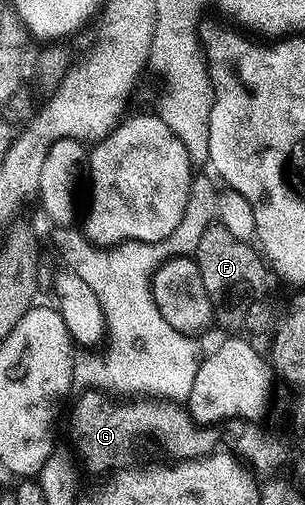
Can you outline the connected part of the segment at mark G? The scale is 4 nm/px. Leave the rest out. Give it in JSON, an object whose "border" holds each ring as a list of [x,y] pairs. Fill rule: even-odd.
{"border":[[[86,387],[76,397],[70,409],[70,441],[83,467],[90,473],[113,474],[129,466],[126,464],[141,441],[155,441],[170,459],[193,459],[219,448],[219,430],[199,425],[185,404],[149,395],[115,399],[109,392],[97,387]]]}

